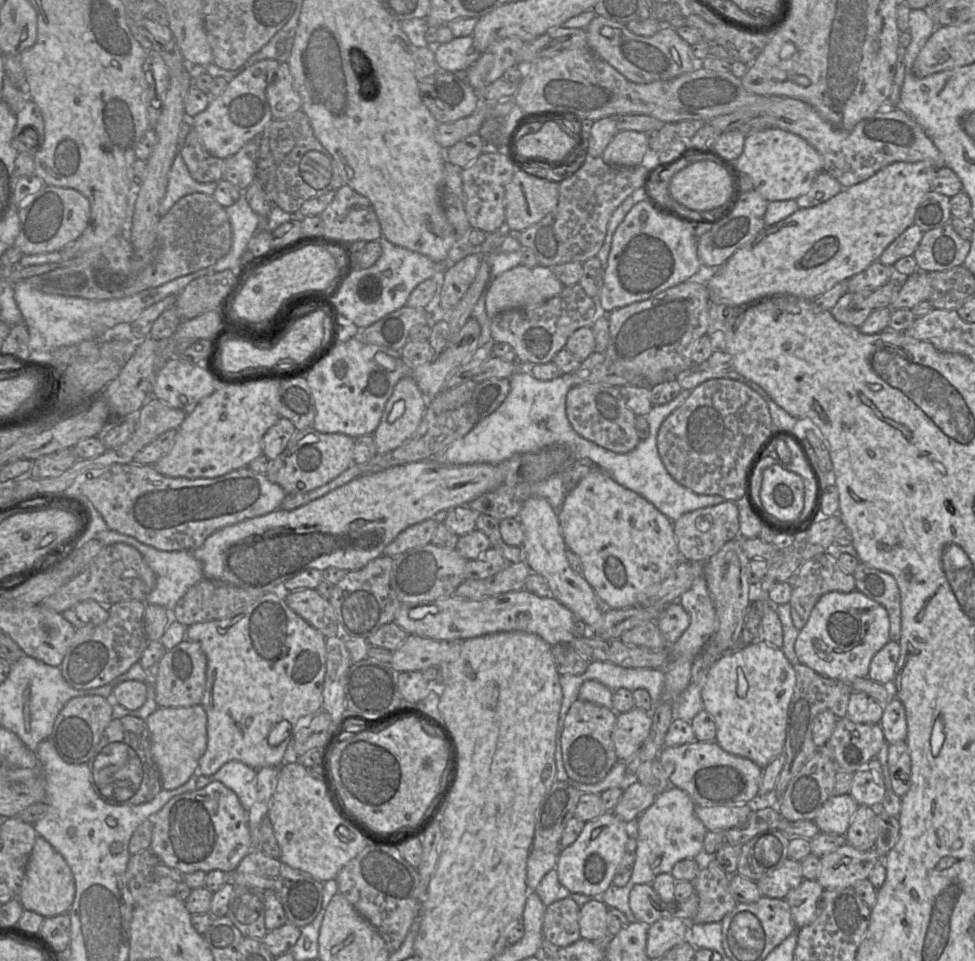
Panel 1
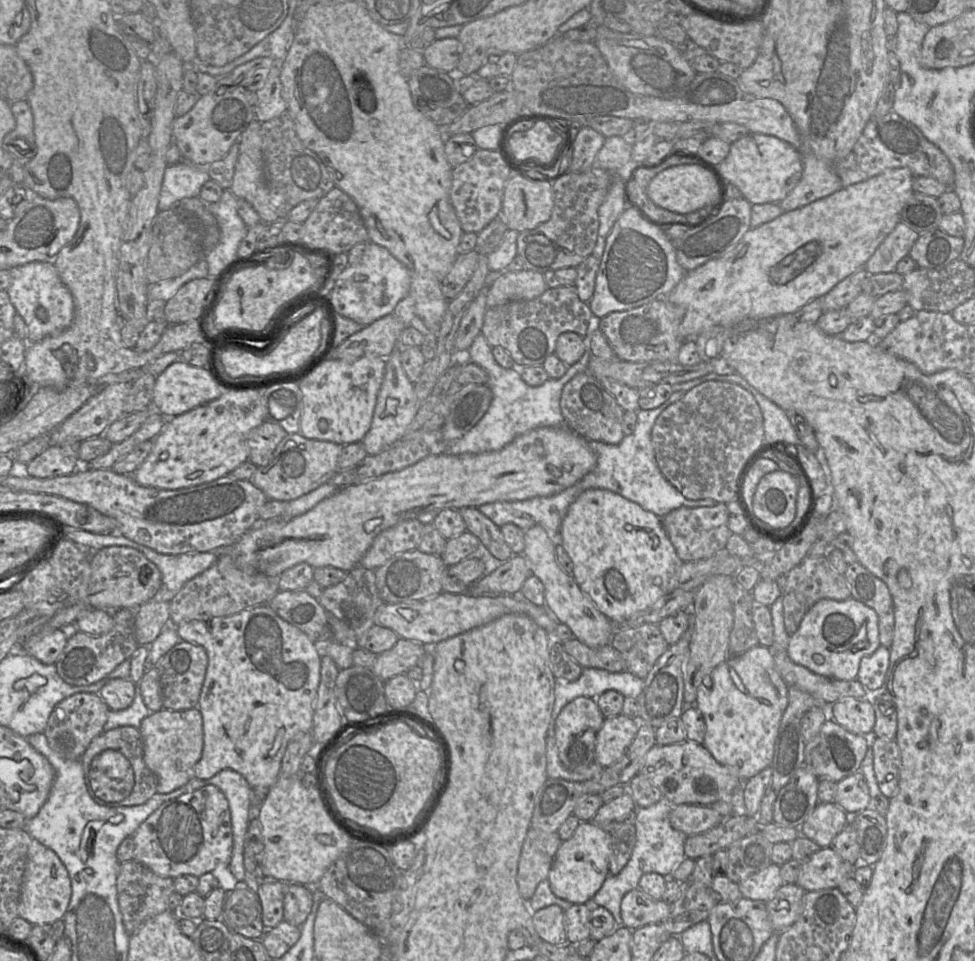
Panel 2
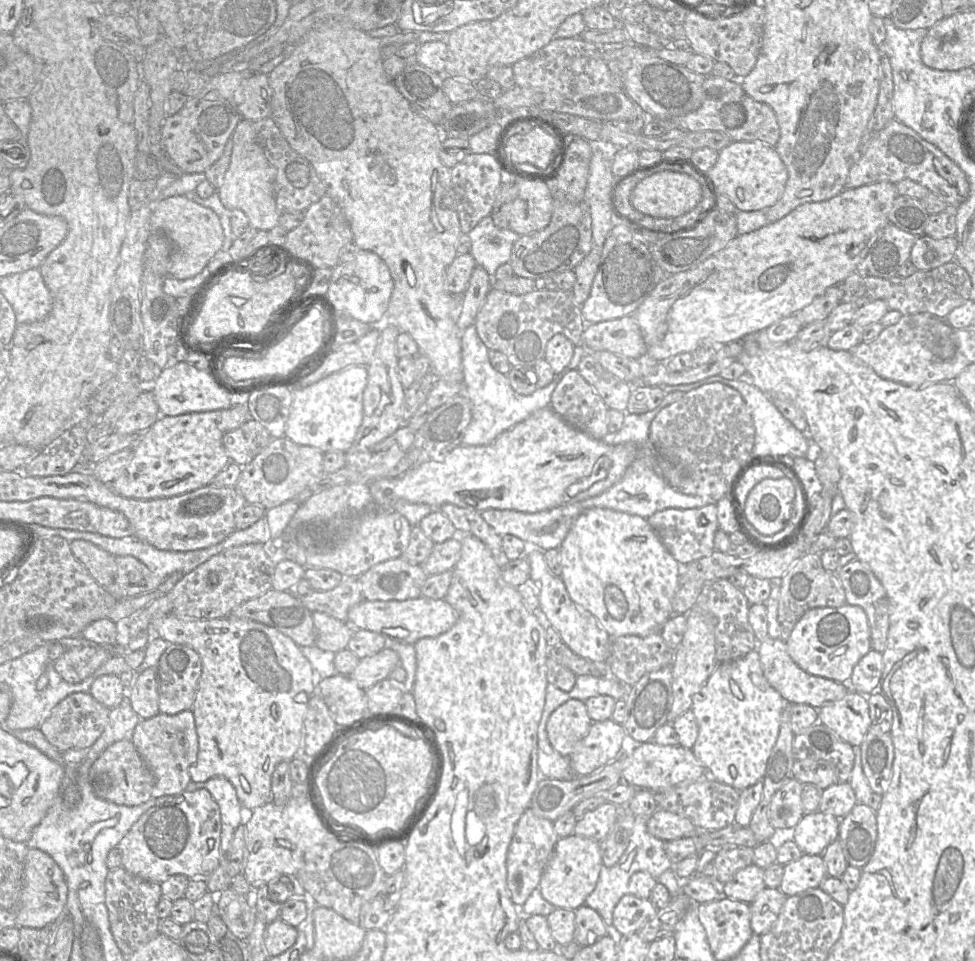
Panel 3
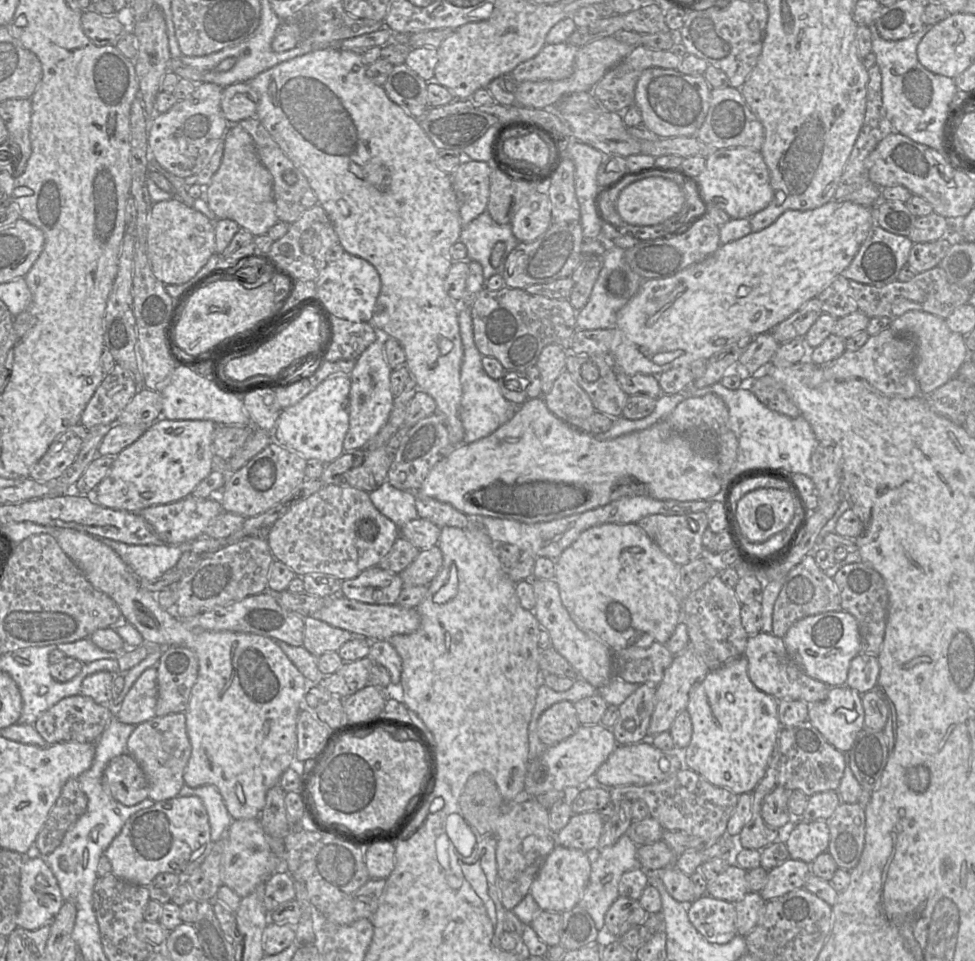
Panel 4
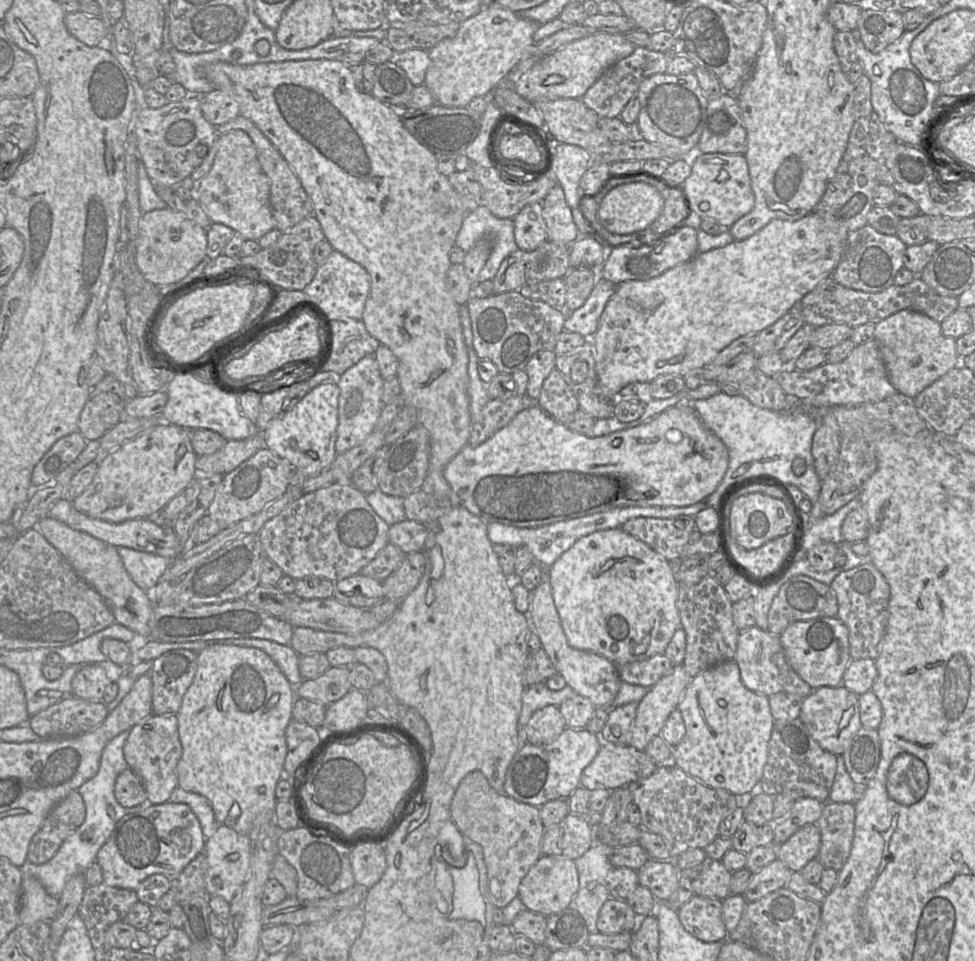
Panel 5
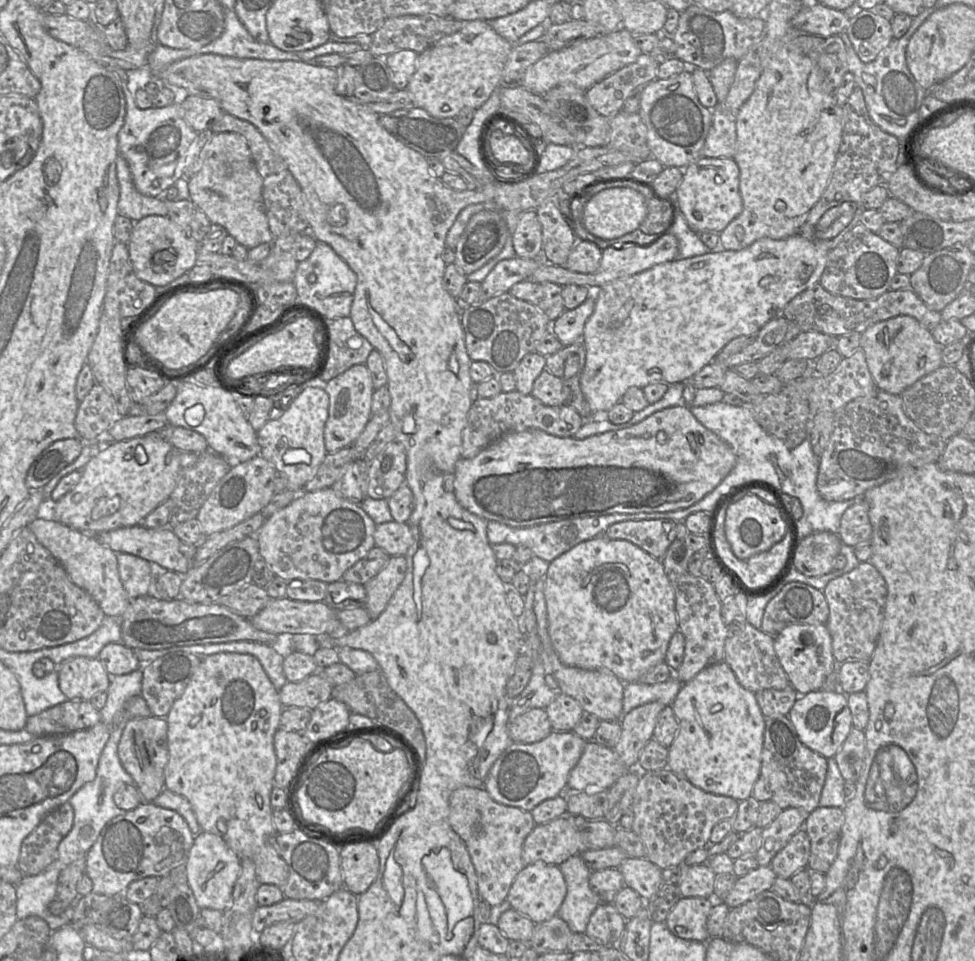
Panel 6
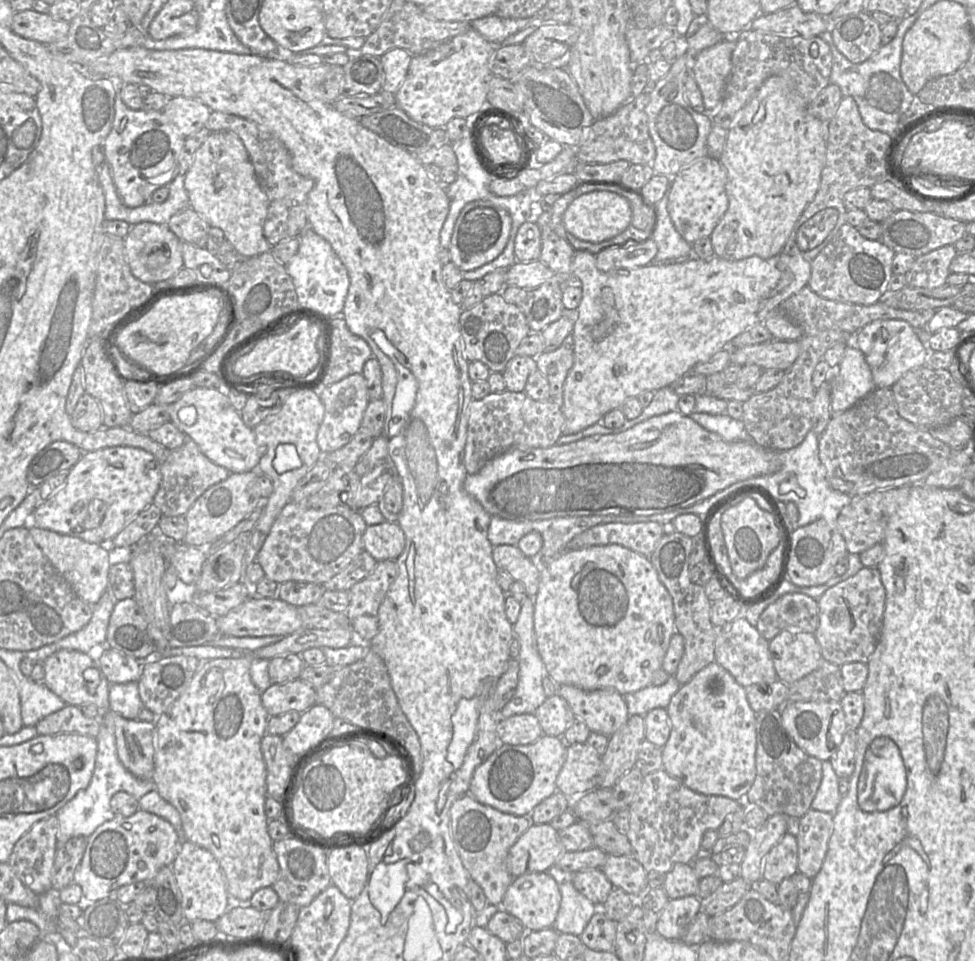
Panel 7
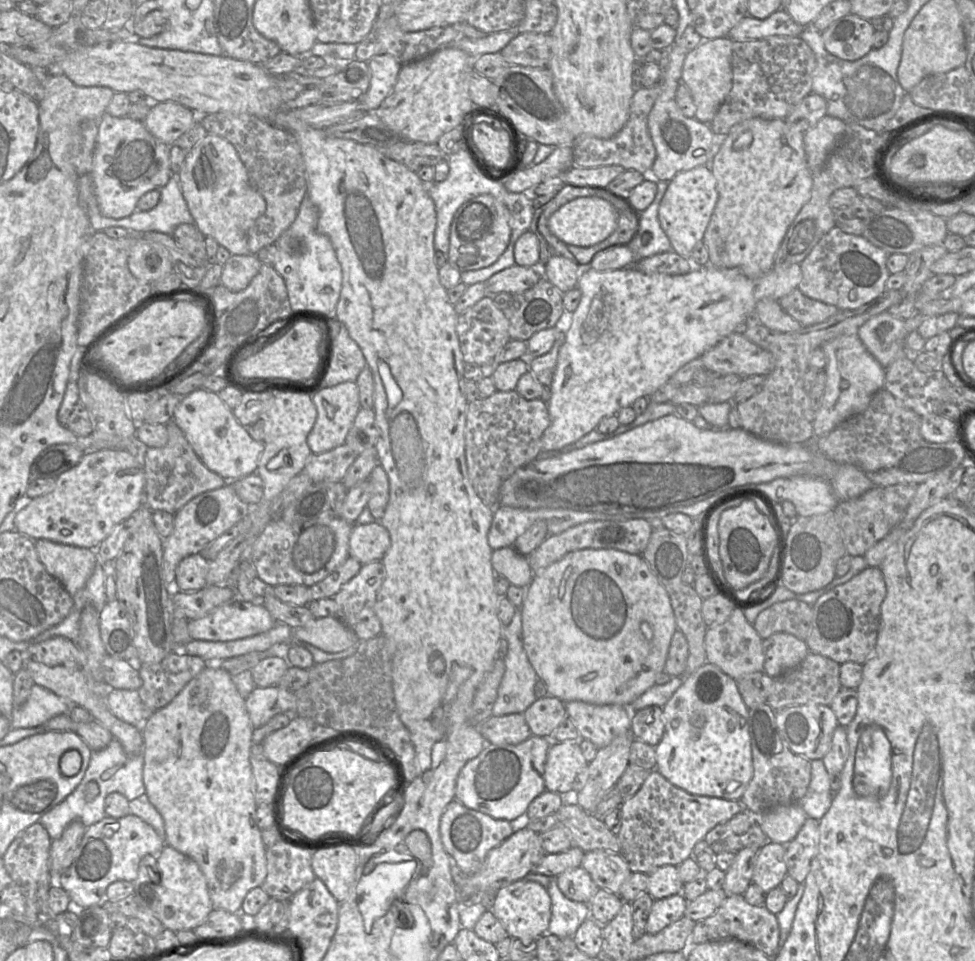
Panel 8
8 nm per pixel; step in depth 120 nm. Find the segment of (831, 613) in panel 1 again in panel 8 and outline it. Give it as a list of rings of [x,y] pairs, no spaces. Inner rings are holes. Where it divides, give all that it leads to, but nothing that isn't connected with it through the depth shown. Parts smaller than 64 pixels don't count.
[[[777,632],[763,640],[764,672],[771,677],[780,677],[796,668],[809,654],[806,641],[792,634]]]

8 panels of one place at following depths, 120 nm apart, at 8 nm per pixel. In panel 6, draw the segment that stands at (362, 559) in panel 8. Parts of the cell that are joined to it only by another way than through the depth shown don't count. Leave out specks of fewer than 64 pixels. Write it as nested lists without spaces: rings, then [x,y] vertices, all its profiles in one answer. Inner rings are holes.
[[[394,520],[376,525],[375,546],[382,548],[391,557],[405,556],[414,543],[414,537],[408,523]]]

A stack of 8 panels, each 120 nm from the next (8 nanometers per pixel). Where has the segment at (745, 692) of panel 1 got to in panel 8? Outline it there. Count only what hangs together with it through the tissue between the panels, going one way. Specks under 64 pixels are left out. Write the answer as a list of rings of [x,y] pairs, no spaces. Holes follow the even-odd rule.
[[[706,662],[684,678],[682,685],[662,709],[665,731],[655,746],[657,764],[654,770],[690,794],[739,801],[753,777],[753,765],[749,709],[739,693],[736,681],[717,666]]]

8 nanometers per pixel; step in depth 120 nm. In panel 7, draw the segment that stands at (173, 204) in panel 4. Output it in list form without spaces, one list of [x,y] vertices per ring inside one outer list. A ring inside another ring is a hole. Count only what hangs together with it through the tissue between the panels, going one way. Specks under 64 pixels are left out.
[[[142,222],[132,226],[124,239],[125,258],[131,273],[141,282],[148,284],[169,280],[184,268],[181,243],[167,225]]]

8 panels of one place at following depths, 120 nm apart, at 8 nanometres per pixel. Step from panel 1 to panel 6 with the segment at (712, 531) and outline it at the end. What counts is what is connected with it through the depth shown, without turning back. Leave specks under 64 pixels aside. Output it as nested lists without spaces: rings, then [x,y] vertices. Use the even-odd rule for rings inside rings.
[[[677,520],[623,521],[609,526],[602,535],[627,540],[657,559],[662,559],[677,537]]]

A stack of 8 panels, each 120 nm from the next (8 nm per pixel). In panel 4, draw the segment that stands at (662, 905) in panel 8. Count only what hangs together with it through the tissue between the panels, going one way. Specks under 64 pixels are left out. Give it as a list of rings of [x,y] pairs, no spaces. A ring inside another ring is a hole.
[[[705,894],[688,904],[688,918],[710,943],[726,944],[737,934],[735,903]]]

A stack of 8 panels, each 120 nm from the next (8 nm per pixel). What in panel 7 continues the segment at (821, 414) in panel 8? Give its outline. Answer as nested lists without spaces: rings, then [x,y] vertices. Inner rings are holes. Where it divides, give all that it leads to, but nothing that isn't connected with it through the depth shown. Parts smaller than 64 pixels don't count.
[[[852,344],[827,381],[831,384],[832,414],[851,408],[876,388],[864,354]]]

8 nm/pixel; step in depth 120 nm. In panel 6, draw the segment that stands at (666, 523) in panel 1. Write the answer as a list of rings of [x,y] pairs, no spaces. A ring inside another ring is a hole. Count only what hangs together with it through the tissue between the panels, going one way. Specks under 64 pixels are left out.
[[[597,536],[584,541],[550,562],[544,576],[544,596],[548,616],[548,632],[552,645],[560,661],[570,667],[585,670],[608,670],[615,674],[624,683],[639,682],[641,676],[663,662],[673,634],[679,630],[675,607],[675,592],[668,576],[665,573],[661,559],[654,558],[646,551],[627,540],[609,539],[606,536]]]

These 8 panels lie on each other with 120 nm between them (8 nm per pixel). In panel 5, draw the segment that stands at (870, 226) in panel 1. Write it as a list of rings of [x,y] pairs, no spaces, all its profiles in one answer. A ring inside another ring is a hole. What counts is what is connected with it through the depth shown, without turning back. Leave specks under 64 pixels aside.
[[[810,212],[806,216],[795,220],[773,219],[752,236],[743,240],[734,240],[730,244],[699,252],[692,259],[681,263],[661,275],[648,280],[629,280],[617,285],[615,293],[609,299],[600,318],[597,332],[594,335],[596,349],[596,374],[603,394],[616,400],[620,391],[633,382],[651,383],[662,374],[677,374],[685,376],[693,369],[703,368],[710,363],[719,352],[734,340],[748,335],[758,334],[768,326],[774,324],[786,315],[807,293],[812,291],[819,283],[831,276],[841,260],[847,243],[848,231],[836,221],[825,220],[821,215]]]

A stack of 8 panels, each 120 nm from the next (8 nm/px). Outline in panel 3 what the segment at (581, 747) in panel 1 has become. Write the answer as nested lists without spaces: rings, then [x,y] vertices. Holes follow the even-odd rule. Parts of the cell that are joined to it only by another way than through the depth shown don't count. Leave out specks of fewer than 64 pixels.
[[[569,699],[550,715],[546,731],[553,749],[569,757],[575,746],[588,734],[591,725],[585,702]]]

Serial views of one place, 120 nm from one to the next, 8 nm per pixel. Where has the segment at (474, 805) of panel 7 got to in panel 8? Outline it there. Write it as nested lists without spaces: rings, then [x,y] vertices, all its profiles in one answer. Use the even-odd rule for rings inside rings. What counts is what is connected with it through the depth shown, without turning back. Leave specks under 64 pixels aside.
[[[453,800],[441,817],[440,835],[446,852],[455,860],[459,869],[471,875],[480,869],[488,853],[511,836],[522,823],[514,824],[504,819],[495,819]]]

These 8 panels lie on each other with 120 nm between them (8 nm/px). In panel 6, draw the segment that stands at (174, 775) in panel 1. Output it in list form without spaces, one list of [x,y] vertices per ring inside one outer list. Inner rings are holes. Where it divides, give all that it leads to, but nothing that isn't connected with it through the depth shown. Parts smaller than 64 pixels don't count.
[[[153,715],[129,719],[124,726],[118,756],[126,772],[134,779],[143,802],[153,802],[165,789],[164,769],[169,760],[167,731],[166,718]]]

